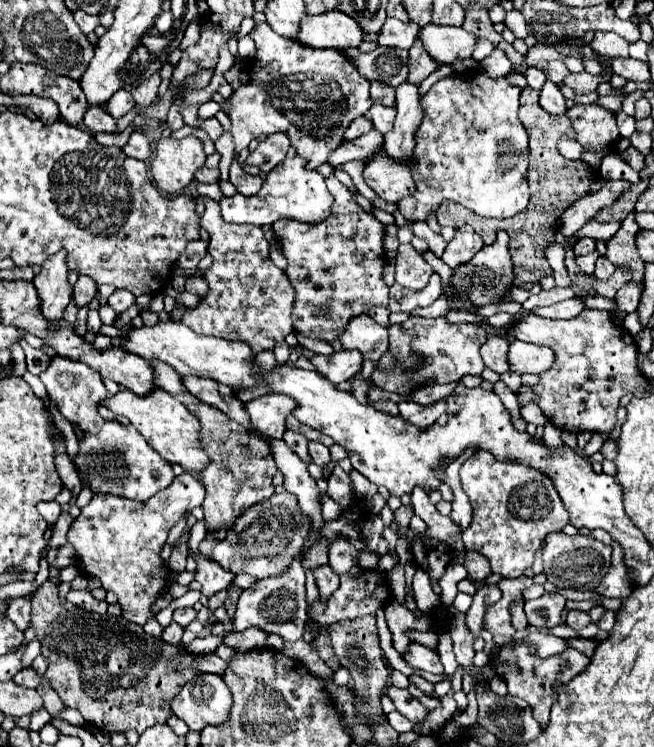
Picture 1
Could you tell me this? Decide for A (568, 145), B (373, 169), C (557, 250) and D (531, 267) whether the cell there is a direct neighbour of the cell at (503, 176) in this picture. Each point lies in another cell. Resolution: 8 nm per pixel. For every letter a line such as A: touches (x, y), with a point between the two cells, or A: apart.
A: apart
B: touches (414, 183)
C: apart
D: touches (527, 157)

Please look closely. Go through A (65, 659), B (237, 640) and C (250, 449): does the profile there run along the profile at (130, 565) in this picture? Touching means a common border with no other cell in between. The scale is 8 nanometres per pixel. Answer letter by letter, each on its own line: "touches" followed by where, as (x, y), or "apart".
A: touches (131, 621)
B: apart
C: touches (204, 489)

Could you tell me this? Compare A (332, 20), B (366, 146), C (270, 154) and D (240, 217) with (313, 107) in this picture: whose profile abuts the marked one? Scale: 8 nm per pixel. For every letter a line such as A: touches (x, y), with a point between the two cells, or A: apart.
A: touches (318, 48)
B: touches (333, 151)
C: touches (284, 133)
D: touches (307, 162)

